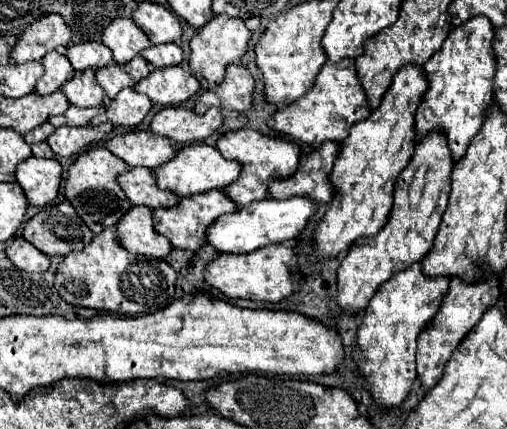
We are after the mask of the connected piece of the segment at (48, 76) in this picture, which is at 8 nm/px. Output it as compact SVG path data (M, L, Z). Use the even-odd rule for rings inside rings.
M50 51L48 55L44 55L42 65L44 65L44 75L38 79L36 89L34 89L34 93L38 95L48 95L48 93L58 91L68 79L76 75L68 57L58 51Z

